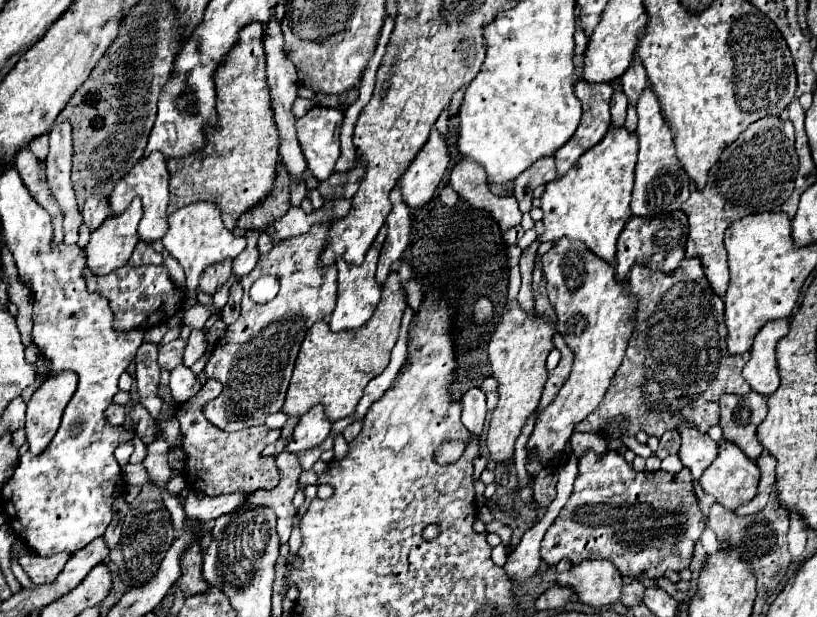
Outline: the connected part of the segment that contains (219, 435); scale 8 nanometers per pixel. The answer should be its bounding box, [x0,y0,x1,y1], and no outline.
[180,380,280,496]

